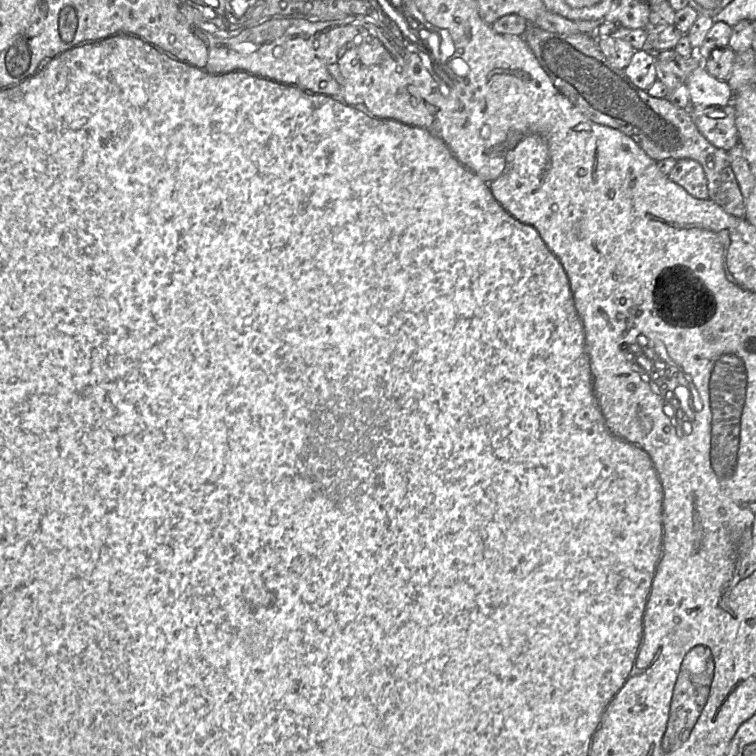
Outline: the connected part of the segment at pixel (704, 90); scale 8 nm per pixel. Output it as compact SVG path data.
M703 66L695 69L684 81L690 99L690 106L725 107L732 90L727 81L717 80Z

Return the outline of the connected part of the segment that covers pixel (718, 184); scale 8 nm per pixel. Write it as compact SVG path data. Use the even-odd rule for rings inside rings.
M529 24L522 35L536 59L552 80L558 91L564 95L592 122L617 129L629 136L653 160L660 161L665 158L692 159L699 162L707 179L708 196L725 212L737 217L745 218L746 210L744 200L730 165L729 156L724 149L713 146L697 129L688 109L678 108L667 98L655 98L645 90L635 86L624 69L613 66L601 52L595 35L560 34L546 31L535 24Z

